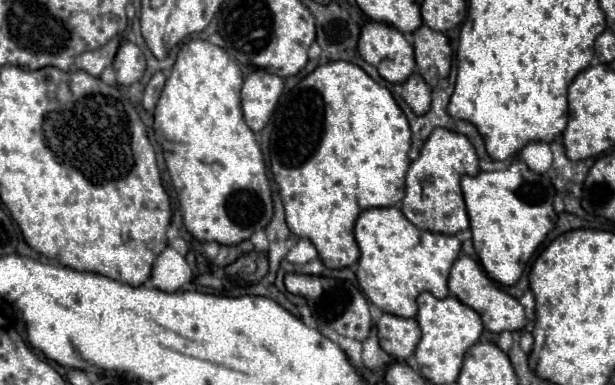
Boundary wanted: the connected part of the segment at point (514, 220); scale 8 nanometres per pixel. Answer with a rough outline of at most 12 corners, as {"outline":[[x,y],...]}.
{"outline":[[518,160],[464,176],[474,250],[514,286],[556,226],[550,178]]}

